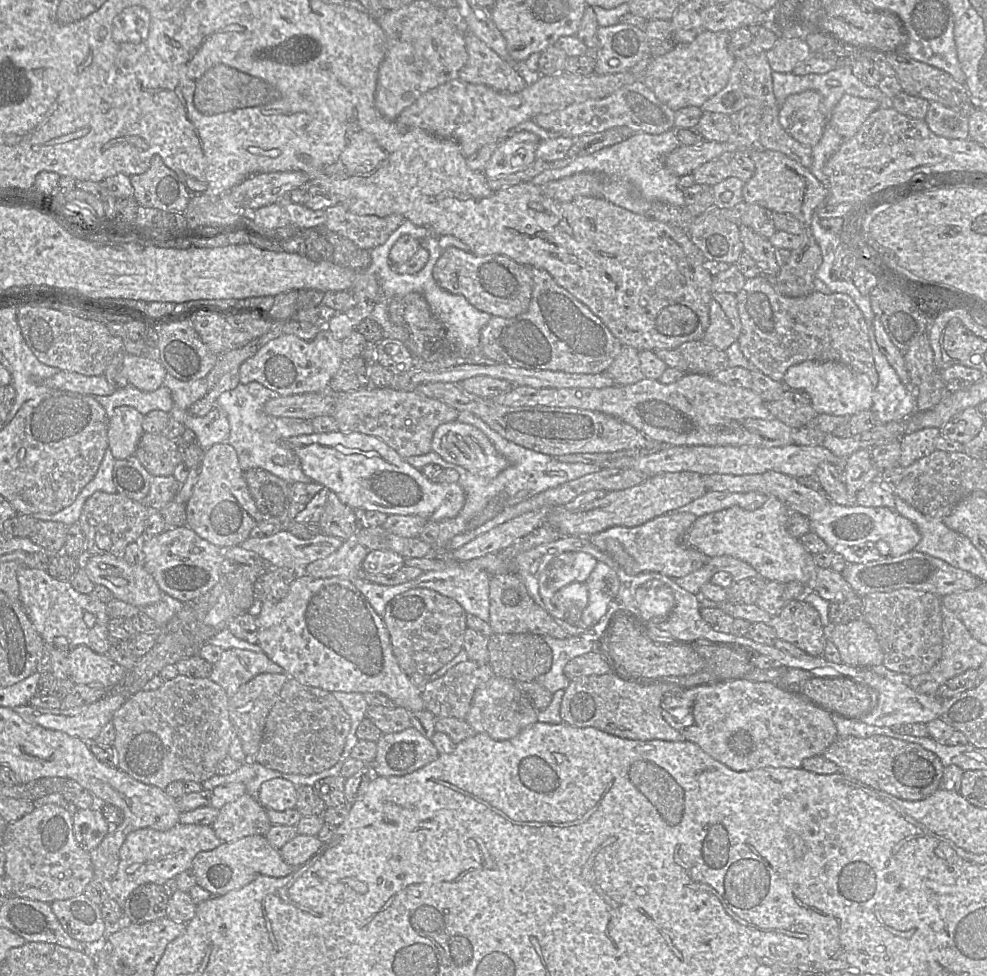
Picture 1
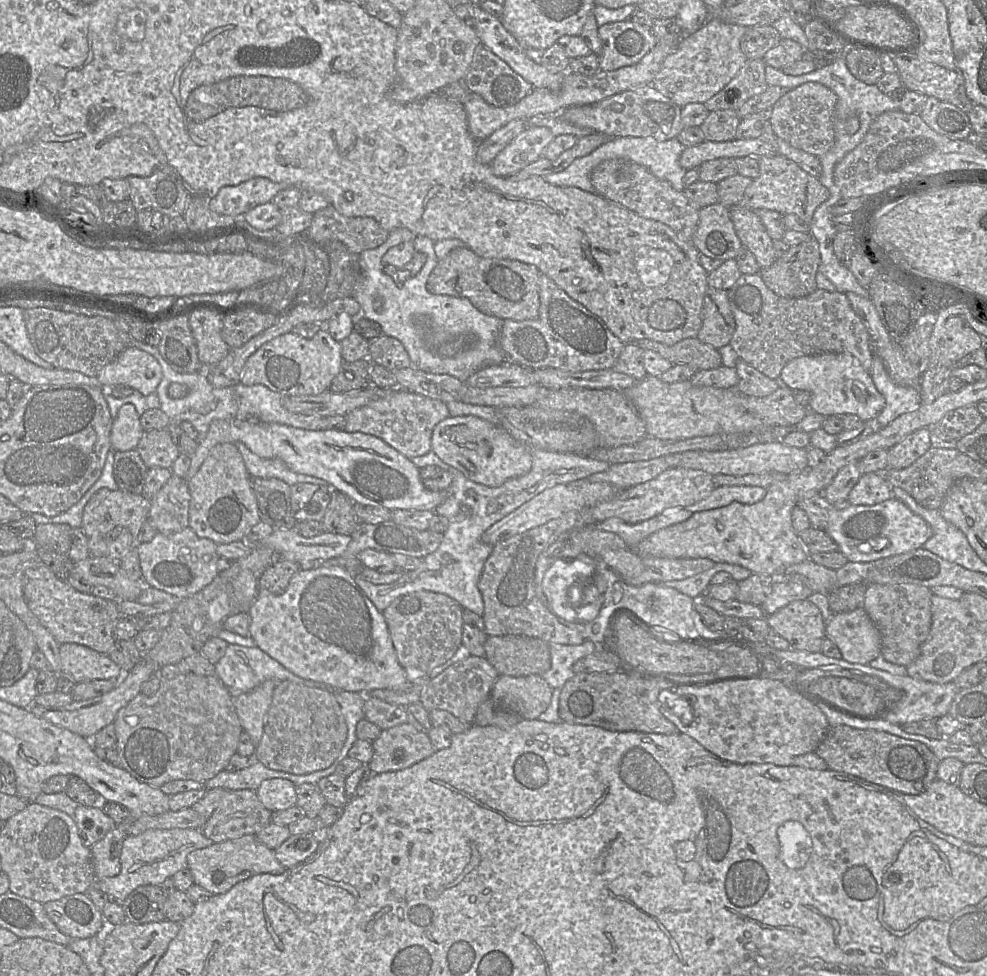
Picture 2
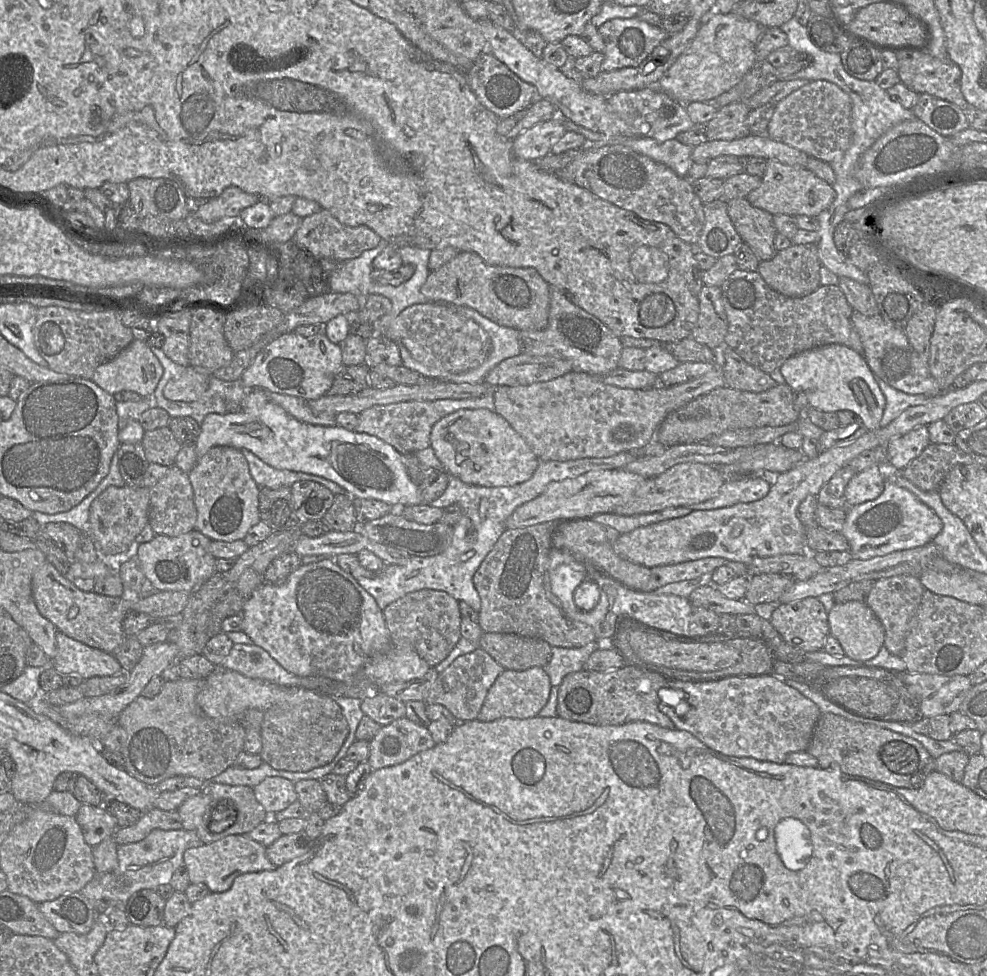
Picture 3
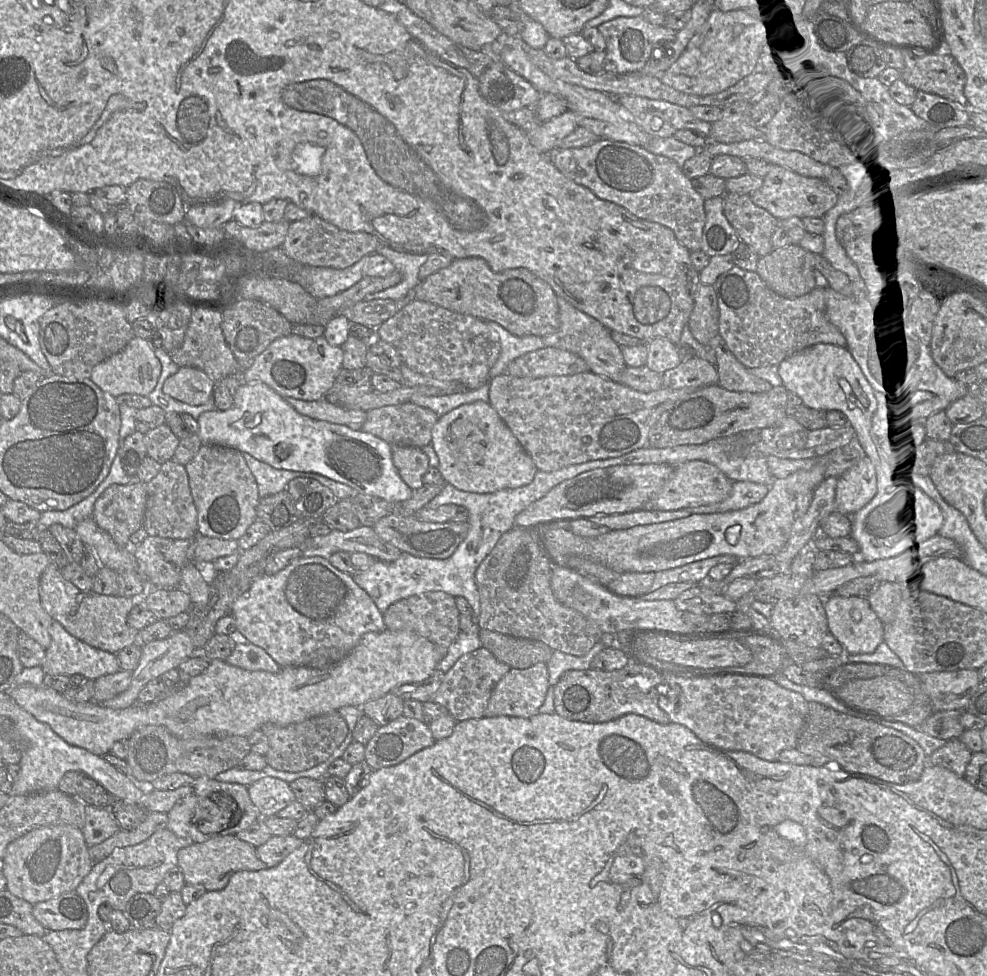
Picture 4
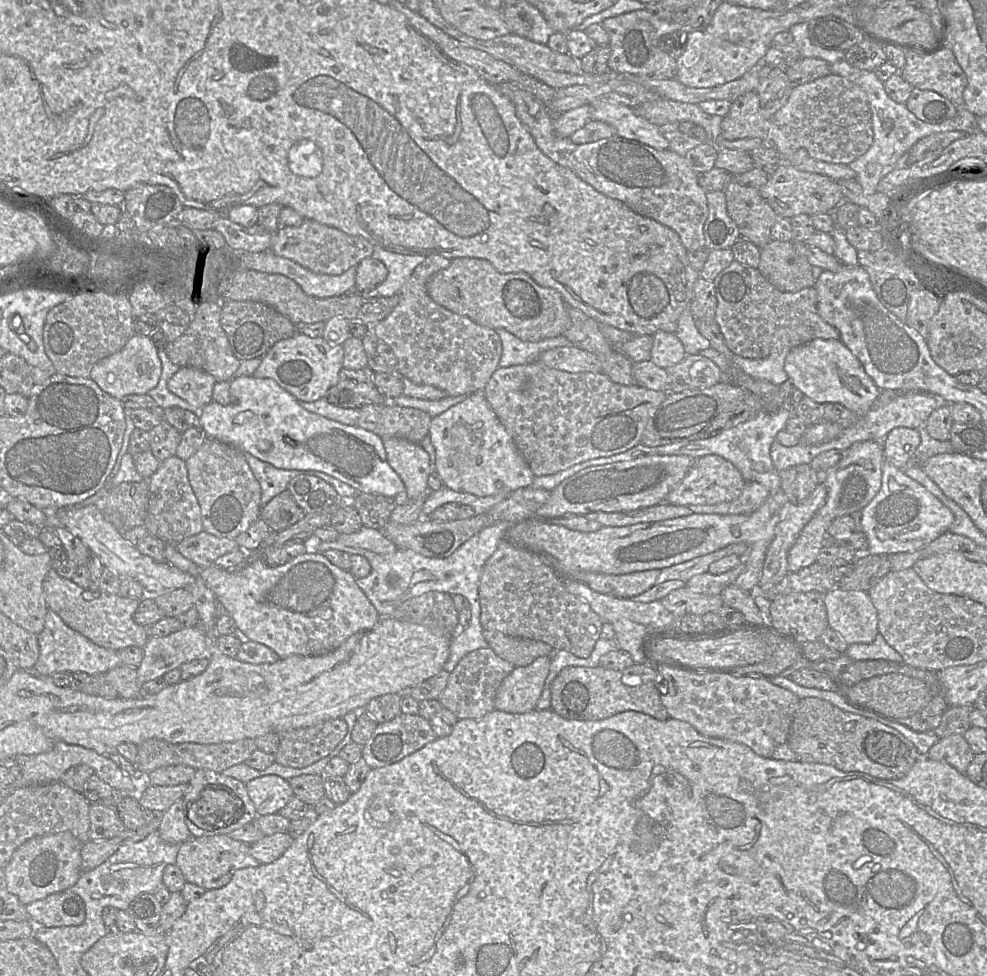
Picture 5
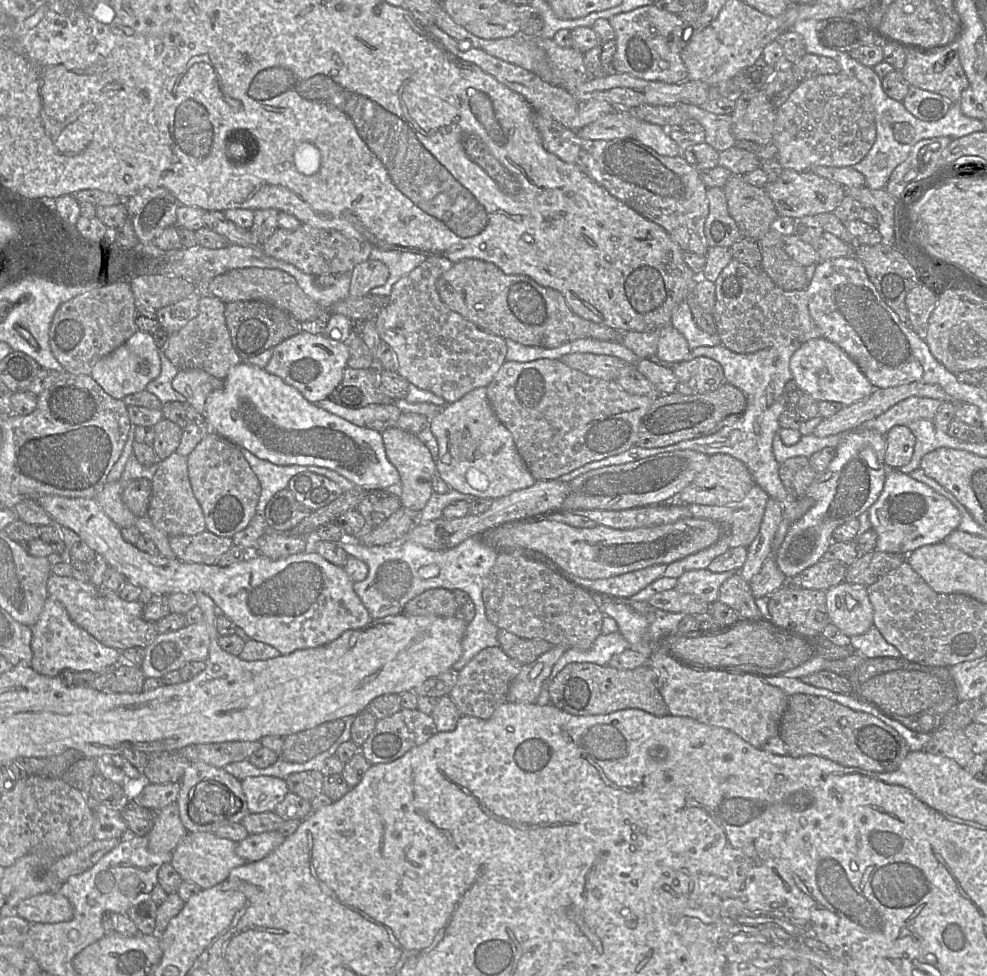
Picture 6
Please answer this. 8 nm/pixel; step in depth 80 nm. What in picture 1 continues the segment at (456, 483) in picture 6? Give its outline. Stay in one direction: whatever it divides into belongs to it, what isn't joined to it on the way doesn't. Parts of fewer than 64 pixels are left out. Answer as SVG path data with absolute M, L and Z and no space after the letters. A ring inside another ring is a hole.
M459 421L438 426L433 434L431 448L445 461L461 466L470 473L482 477L493 478L508 467L508 461L495 450L482 431Z

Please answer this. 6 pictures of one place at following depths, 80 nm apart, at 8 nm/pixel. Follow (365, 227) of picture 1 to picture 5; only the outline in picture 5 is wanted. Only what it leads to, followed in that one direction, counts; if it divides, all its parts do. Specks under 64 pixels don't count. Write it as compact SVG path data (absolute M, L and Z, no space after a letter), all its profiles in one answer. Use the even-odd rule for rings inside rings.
M305 220L299 226L281 226L273 234L270 250L275 255L290 259L312 272L340 275L358 265L361 260L371 257L374 244L361 236L351 236L314 220Z

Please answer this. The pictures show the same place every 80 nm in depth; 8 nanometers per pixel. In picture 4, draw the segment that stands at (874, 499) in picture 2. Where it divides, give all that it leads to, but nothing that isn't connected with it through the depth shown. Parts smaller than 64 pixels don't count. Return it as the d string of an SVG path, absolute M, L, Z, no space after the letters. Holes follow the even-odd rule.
M868 456L838 477L835 511L850 515L864 507L877 493L876 467Z

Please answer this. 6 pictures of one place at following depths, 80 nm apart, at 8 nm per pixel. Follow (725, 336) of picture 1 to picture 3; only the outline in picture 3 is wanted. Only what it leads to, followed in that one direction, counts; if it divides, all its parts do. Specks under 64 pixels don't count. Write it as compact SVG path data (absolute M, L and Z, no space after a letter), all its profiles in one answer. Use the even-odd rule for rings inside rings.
M703 285L699 293L699 317L690 337L714 349L724 342L727 329L720 287Z

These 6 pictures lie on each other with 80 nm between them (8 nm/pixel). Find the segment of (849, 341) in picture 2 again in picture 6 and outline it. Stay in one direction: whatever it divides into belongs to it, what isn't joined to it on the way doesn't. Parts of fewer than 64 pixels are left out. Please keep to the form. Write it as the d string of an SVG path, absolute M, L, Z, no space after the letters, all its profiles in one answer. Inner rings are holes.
M732 258L714 282L715 305L712 316L717 335L729 350L750 354L768 348L801 345L822 333L808 309L806 289L783 290L760 267L750 267Z

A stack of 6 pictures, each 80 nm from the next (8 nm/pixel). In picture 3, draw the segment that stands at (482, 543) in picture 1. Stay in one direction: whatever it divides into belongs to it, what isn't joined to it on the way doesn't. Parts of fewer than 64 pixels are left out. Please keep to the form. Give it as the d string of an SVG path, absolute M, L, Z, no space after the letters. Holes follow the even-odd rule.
M624 469L596 470L578 476L553 482L537 498L518 507L506 520L506 529L519 529L557 520L589 519L599 514L613 513L613 510L626 502L646 479Z

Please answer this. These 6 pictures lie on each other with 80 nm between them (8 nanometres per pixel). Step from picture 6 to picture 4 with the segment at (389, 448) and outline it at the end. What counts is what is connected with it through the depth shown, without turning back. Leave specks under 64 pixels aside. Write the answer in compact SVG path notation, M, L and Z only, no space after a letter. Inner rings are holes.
M392 446L392 461L401 479L412 489L417 490L424 483L422 478L429 470L429 459L420 449L410 446Z

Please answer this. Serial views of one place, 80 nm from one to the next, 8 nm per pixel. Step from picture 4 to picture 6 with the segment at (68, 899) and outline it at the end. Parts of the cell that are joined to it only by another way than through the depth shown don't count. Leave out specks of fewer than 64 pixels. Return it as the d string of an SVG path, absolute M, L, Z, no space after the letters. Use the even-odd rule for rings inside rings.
M46 892L23 899L16 907L17 914L29 923L58 923L73 918L71 902L62 894Z

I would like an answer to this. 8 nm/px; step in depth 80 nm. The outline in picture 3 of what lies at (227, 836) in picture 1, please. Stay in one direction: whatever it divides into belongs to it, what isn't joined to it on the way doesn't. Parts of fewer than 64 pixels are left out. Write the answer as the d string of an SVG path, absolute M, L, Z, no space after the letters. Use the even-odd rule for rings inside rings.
M209 782L204 783L201 792L207 793L210 797L210 805L202 822L196 828L196 833L204 844L212 843L230 835L248 834L259 824L270 819L270 815L257 801L253 788L249 786L231 786ZM223 799L231 800L234 803L237 810L236 821L223 832L211 833L207 827L211 812Z

